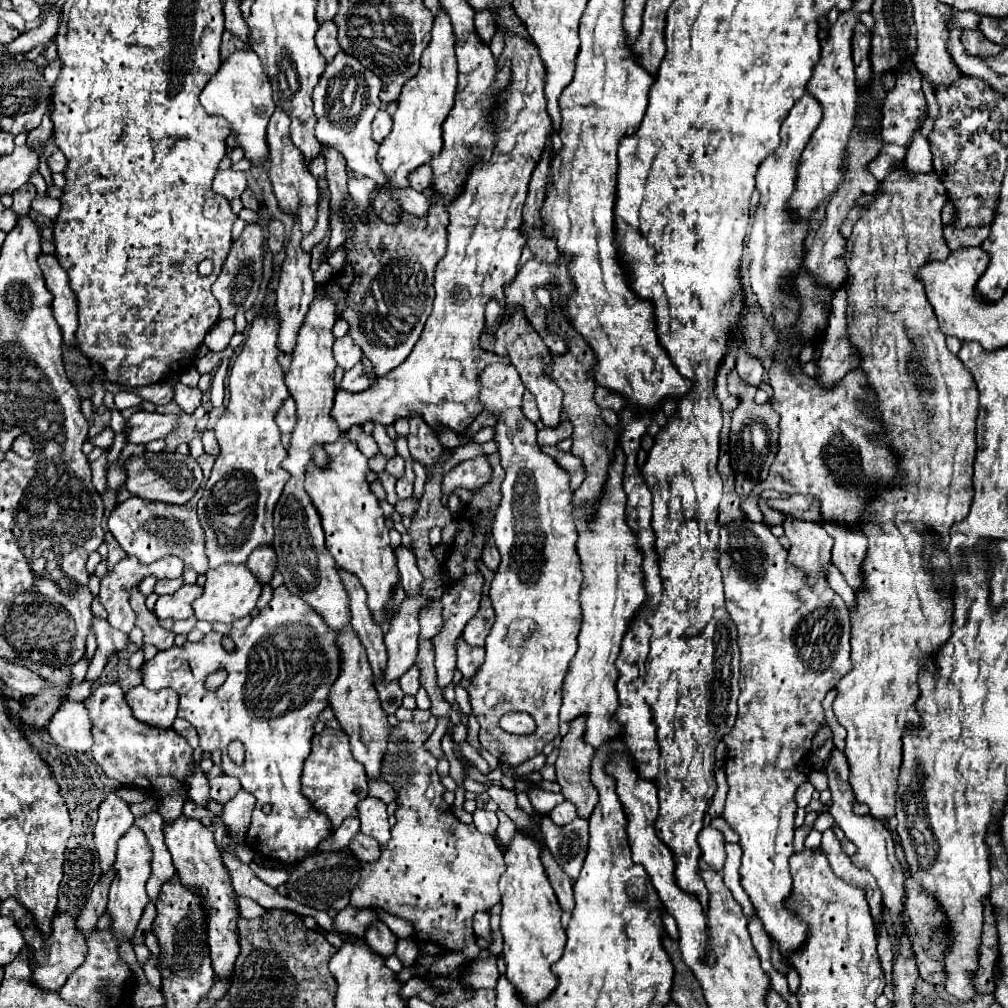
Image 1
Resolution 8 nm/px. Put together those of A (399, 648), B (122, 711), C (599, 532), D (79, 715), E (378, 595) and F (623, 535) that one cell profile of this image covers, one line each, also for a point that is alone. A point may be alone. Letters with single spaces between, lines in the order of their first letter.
A
B
C F
D
E

